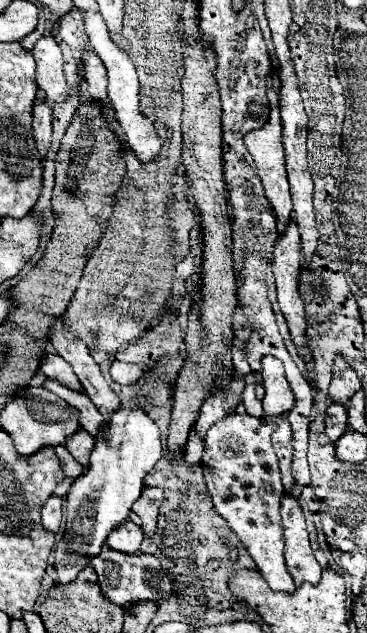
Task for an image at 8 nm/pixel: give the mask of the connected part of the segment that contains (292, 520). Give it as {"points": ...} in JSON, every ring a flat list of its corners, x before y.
{"points":[[290,494,282,498,282,526,284,526,284,540,286,540,286,550,284,550,286,566,296,586,300,586,302,582,316,584,320,580,322,568,312,554,302,508,298,500]]}

